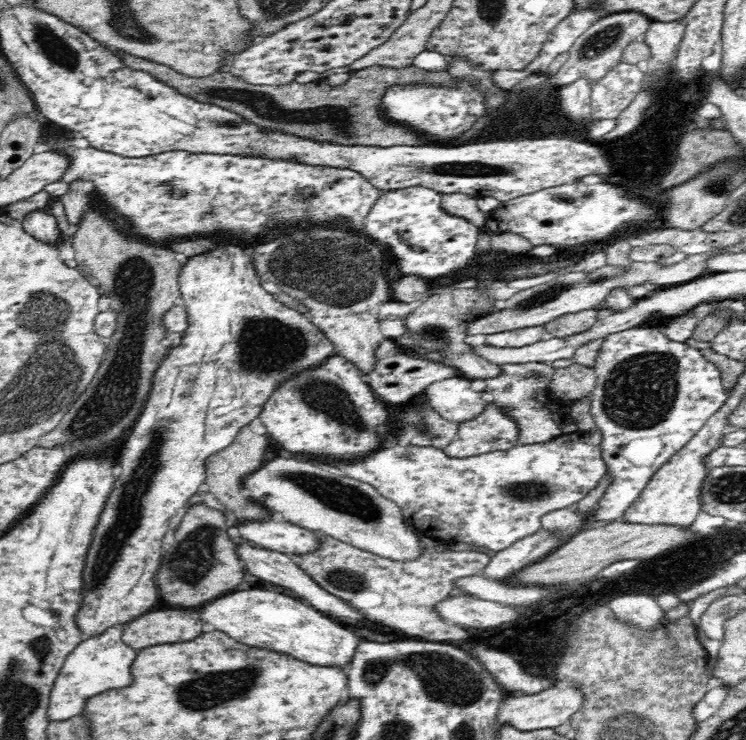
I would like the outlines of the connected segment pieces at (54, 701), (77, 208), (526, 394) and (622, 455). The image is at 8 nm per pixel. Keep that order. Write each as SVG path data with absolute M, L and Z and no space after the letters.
M114 625L106 628L104 634L100 636L86 637L66 656L59 675L54 680L54 686L50 692L50 704L47 708L48 720L63 721L82 715L88 698L112 688L122 688L132 684L130 666L134 658L136 658L136 650L122 640L121 626Z
M74 180L69 183L69 189L61 196L62 204L69 224L76 226L82 220L82 214L91 206L92 192L95 186L91 180Z
M526 362L526 364L500 364L500 374L494 378L484 378L487 384L485 393L492 404L502 407L520 428L521 444L538 444L554 440L563 435L549 409L535 399L535 392L546 389L550 384L555 368L541 362Z
M643 326L612 333L604 338L594 366L596 386L590 395L590 413L602 440L600 453L612 476L610 486L600 498L600 508L591 515L593 520L618 521L626 509L640 496L652 475L676 454L720 410L728 398L729 389L723 385L716 365L704 359L702 351L670 340L660 326Z

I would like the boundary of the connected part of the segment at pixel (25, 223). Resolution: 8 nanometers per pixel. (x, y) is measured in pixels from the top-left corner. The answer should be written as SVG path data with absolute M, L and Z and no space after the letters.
M34 210L22 218L22 226L30 235L46 244L60 244L60 248L69 245L69 239L62 238L56 218L48 211Z

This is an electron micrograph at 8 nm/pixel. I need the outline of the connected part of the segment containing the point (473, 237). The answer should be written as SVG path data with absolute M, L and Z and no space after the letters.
M411 186L398 190L380 192L380 198L370 208L364 220L364 233L376 243L385 247L387 256L392 259L403 276L419 276L435 279L464 269L476 248L479 227L459 216L452 216L442 208L442 193L425 186Z

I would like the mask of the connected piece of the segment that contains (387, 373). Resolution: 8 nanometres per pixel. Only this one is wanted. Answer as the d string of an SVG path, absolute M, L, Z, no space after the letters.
M393 352L382 359L378 359L374 370L366 373L364 379L368 382L378 400L383 403L388 402L388 404L404 406L411 402L416 394L423 394L429 384L460 376L460 370L454 365L428 359L416 359L403 354L403 352Z

